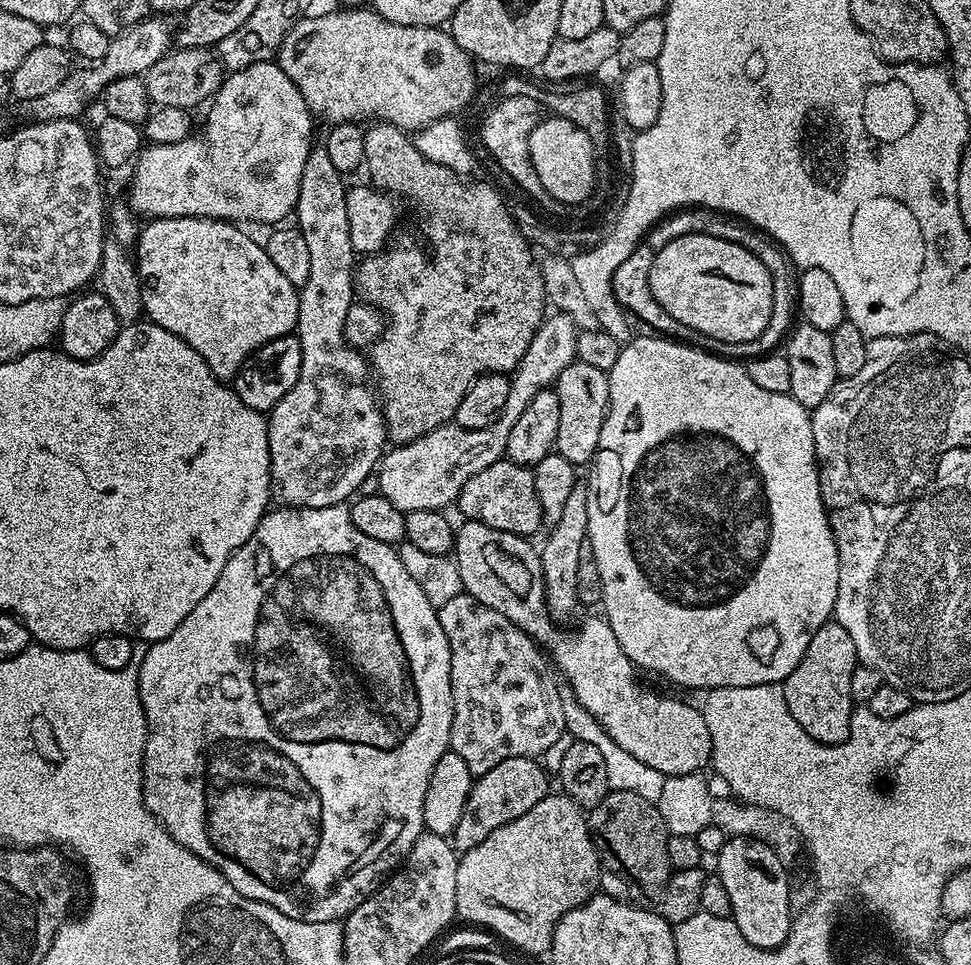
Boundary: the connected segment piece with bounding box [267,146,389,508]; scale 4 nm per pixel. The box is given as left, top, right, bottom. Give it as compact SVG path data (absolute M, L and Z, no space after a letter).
M314 146L308 151L294 213L295 227L299 228L302 238L306 238L310 253L310 278L306 278L299 289L296 323L302 346L302 370L298 370L298 382L294 382L290 394L286 394L267 417L271 499L285 508L325 508L351 501L363 489L366 478L377 471L389 443L377 393L373 389L371 392L364 381L365 357L363 360L361 353L344 337L346 314L354 303L354 269L358 263L358 253L352 246L348 188L344 180L323 146Z

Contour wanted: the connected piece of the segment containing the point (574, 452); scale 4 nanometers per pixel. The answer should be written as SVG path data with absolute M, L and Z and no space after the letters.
M575 359L558 374L554 391L558 394L558 434L554 451L577 466L591 465L598 450L598 438L602 438L602 422L606 422L608 413L608 373Z

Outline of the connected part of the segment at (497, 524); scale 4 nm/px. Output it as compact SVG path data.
M503 458L493 465L474 474L460 492L458 507L464 518L480 520L494 530L509 532L525 538L535 537L540 524L545 523L544 511L538 502L534 490L534 471L527 464L515 464L513 460Z

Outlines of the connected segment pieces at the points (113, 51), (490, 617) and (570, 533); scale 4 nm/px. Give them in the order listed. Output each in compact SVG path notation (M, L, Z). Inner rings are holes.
M164 14L149 15L147 20L138 22L134 26L130 26L125 32L119 32L117 36L111 37L108 41L108 49L103 60L93 63L91 66L84 66L84 69L73 71L66 78L66 82L62 82L62 86L57 86L55 90L49 90L47 94L42 94L42 98L34 98L33 100L25 100L19 105L20 112L25 116L25 121L45 124L51 120L75 120L81 114L80 111L91 102L92 99L99 97L103 93L104 88L110 82L114 82L118 78L126 78L127 76L143 77L144 73L150 70L150 66L154 66L154 62L158 62L163 56L168 55L174 44L174 24L171 24L169 17Z
M461 594L450 598L450 602L442 605L438 611L440 614L440 625L446 634L446 642L450 646L450 686L452 687L451 751L456 752L458 758L462 758L462 762L466 762L466 766L470 766L473 777L481 776L490 770L494 770L494 766L498 766L498 762L506 762L506 758L522 758L523 756L543 757L547 753L548 748L554 746L554 742L558 742L560 735L566 731L566 724L564 724L564 700L560 697L560 688L556 685L557 677L550 667L549 657L545 655L536 641L531 640L521 628L514 626L514 622L510 622L510 618L502 618L502 614L498 614L498 610L490 610L490 606L478 603L473 596Z
M577 482L570 498L566 498L566 506L562 510L558 522L552 524L548 537L544 540L544 548L539 549L540 561L544 570L544 589L548 601L548 611L557 617L568 616L578 608L578 562L582 558L582 546L588 538L588 494L587 483Z

